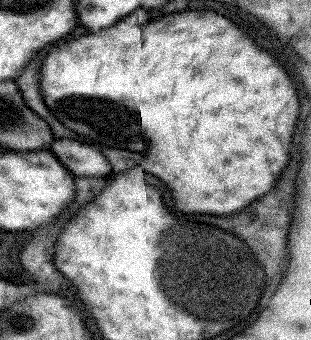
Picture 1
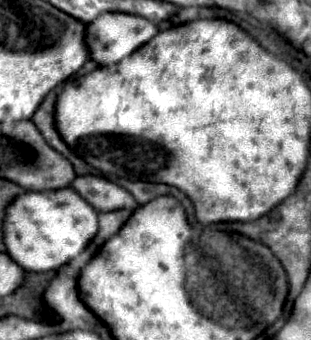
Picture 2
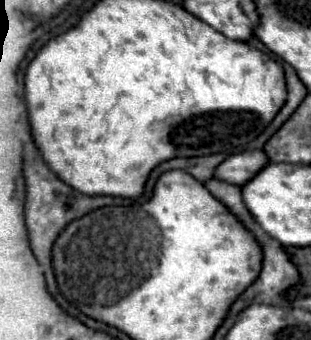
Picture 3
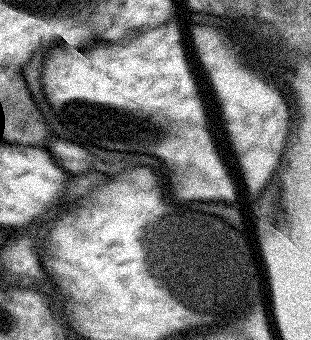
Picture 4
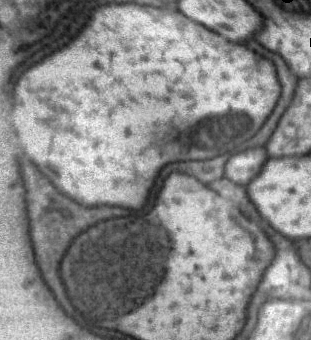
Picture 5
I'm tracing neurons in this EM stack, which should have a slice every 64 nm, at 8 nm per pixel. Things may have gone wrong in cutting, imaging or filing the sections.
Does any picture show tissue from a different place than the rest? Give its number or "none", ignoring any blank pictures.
none

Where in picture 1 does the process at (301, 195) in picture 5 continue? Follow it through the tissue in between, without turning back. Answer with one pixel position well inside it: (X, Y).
(21, 192)

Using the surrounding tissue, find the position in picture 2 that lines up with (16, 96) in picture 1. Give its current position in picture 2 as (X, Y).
(38, 137)

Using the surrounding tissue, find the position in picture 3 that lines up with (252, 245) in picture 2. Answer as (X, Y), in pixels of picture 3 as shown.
(81, 219)

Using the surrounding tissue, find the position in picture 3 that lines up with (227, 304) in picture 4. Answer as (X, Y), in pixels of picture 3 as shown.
(80, 295)

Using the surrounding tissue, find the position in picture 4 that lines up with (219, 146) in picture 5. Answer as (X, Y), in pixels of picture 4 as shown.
(92, 136)

